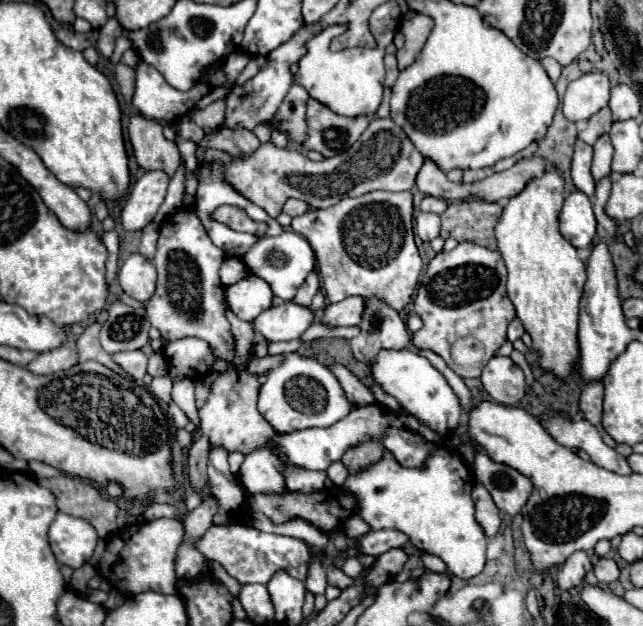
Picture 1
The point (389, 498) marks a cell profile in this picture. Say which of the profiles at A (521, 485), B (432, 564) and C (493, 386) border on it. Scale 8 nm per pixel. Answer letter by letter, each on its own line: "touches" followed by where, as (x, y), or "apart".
A: touches (472, 474)
B: touches (440, 558)
C: apart

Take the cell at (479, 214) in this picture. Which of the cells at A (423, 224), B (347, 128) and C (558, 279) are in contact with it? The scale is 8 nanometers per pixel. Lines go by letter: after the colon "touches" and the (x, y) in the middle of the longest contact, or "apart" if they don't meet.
A: touches (440, 224)
B: apart
C: touches (495, 226)

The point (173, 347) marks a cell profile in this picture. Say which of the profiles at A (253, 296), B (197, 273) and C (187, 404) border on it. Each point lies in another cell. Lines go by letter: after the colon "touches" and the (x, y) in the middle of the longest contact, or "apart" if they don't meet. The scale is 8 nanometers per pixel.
A: apart
B: touches (197, 337)
C: touches (190, 378)

